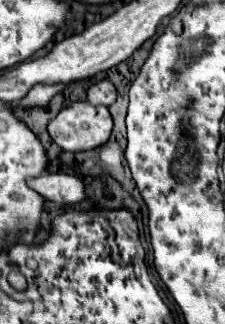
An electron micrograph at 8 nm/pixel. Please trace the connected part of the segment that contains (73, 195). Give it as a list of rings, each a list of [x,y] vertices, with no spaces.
[[[48,173],[38,179],[30,179],[28,185],[40,195],[44,195],[48,201],[54,201],[60,205],[76,205],[88,199],[86,185],[76,175],[64,175],[64,173],[50,175]]]

